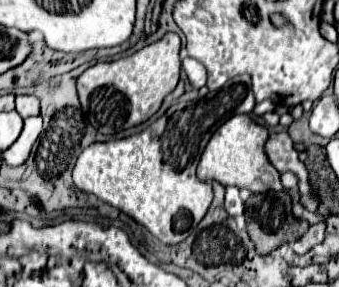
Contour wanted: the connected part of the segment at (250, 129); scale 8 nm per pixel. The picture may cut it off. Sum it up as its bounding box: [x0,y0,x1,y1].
[198,115,299,200]

